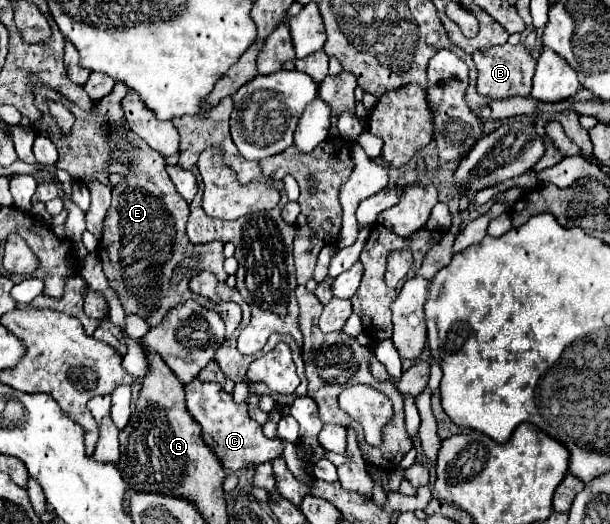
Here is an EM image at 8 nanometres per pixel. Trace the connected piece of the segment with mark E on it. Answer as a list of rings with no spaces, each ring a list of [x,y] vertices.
[[[128,133],[128,143],[124,149],[126,155],[120,155],[120,163],[130,167],[130,173],[124,175],[124,181],[114,187],[112,205],[108,209],[106,221],[104,221],[104,237],[98,245],[98,257],[104,267],[104,275],[110,283],[110,287],[120,295],[124,311],[136,313],[144,317],[150,327],[158,325],[168,309],[172,309],[178,303],[184,303],[186,299],[194,299],[203,307],[220,311],[226,323],[226,337],[234,333],[242,319],[242,311],[236,303],[228,301],[210,301],[198,297],[188,289],[186,277],[180,285],[172,287],[170,283],[164,285],[160,279],[156,279],[156,267],[146,269],[146,261],[156,261],[156,253],[162,253],[162,249],[186,249],[186,253],[200,253],[202,261],[196,271],[210,271],[216,275],[220,283],[226,283],[228,273],[224,271],[224,255],[222,255],[222,243],[210,241],[210,245],[192,245],[186,237],[186,219],[188,219],[188,203],[180,197],[176,191],[170,175],[166,173],[164,157],[150,149],[138,135]]]

